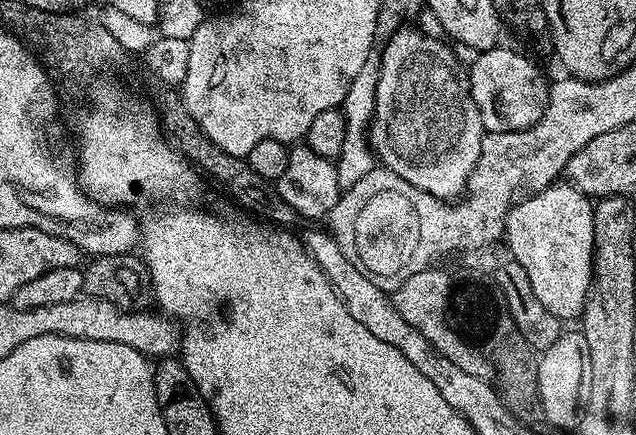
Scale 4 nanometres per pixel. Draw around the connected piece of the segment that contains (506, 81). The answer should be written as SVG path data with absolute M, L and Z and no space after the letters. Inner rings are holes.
M497 45L489 51L481 51L475 56L476 59L470 63L468 71L468 86L472 89L472 100L478 109L482 119L485 132L488 133L510 133L511 131L521 131L527 127L533 127L542 117L544 106L548 103L549 84L544 83L540 76L540 71L524 55L519 55L516 51L511 51L505 45Z

